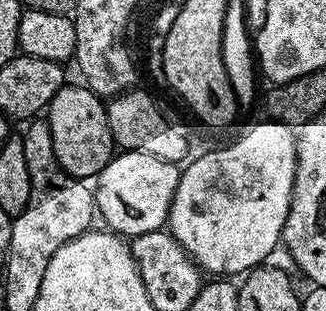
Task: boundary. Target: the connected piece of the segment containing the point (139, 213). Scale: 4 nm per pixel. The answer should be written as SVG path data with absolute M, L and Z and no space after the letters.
M120 150L112 154L93 183L98 218L104 219L108 223L104 224L114 234L124 237L160 230L171 211L180 174L176 164L161 161L161 157L153 157L149 153Z

